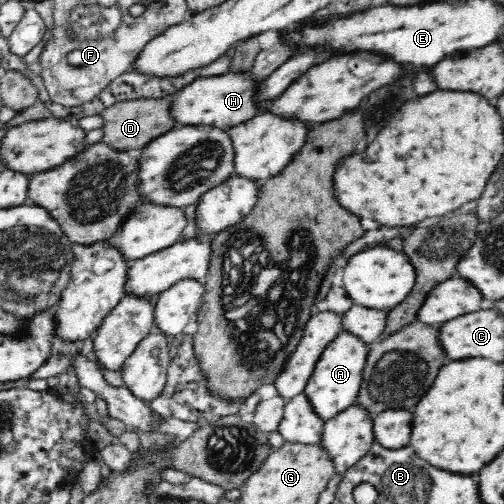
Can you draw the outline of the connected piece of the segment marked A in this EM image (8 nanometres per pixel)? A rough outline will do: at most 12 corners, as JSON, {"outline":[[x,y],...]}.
{"outline":[[344,329],[304,393],[326,422],[358,400],[369,345]]}

